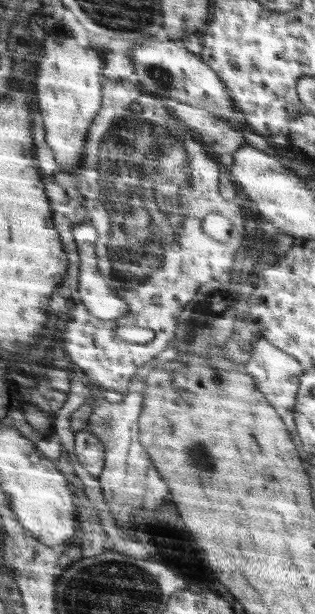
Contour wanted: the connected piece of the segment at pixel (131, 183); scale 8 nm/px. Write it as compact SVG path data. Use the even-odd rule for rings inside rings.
M133 80L103 82L103 110L99 110L99 118L94 118L91 130L87 131L86 136L87 150L83 151L77 169L71 169L71 172L60 169L57 170L57 175L39 172L39 176L43 178L43 186L46 187L47 198L50 200L50 208L54 211L55 230L63 234L63 250L67 250L67 258L71 258L71 270L67 270L67 278L63 277L62 282L55 288L51 300L55 300L56 306L65 306L65 300L75 302L71 318L65 320L61 334L65 342L64 352L67 352L66 357L71 360L72 365L82 376L93 380L97 386L105 390L115 390L120 397L124 397L130 389L130 380L137 368L155 358L159 352L163 352L167 344L173 340L178 317L187 303L193 300L199 288L211 280L229 282L232 276L237 254L235 246L239 246L239 238L243 236L233 236L237 238L237 242L233 244L211 238L202 227L205 216L211 212L218 212L231 218L233 226L237 228L243 226L243 220L235 201L231 204L231 200L226 200L219 193L218 159L197 140L191 128L174 115L171 116L171 112L167 112L161 106L161 98L141 90L137 84L133 84ZM79 223L91 223L99 232L99 240L103 240L99 242L97 250L99 268L105 276L109 276L106 278L111 284L109 288L115 288L113 290L115 294L129 306L125 322L151 329L154 334L151 342L137 346L111 346L111 322L97 320L85 310L81 302L77 302L79 296L75 276L79 266L78 245L75 246L73 242L74 234L71 228L74 230L75 224Z

